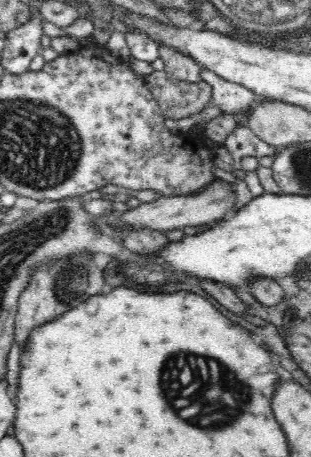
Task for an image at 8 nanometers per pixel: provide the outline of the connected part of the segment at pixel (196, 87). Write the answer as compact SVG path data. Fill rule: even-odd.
M154 71L146 76L145 80L166 119L182 120L211 105L211 86L203 80L184 82L175 77L170 77L166 71Z

